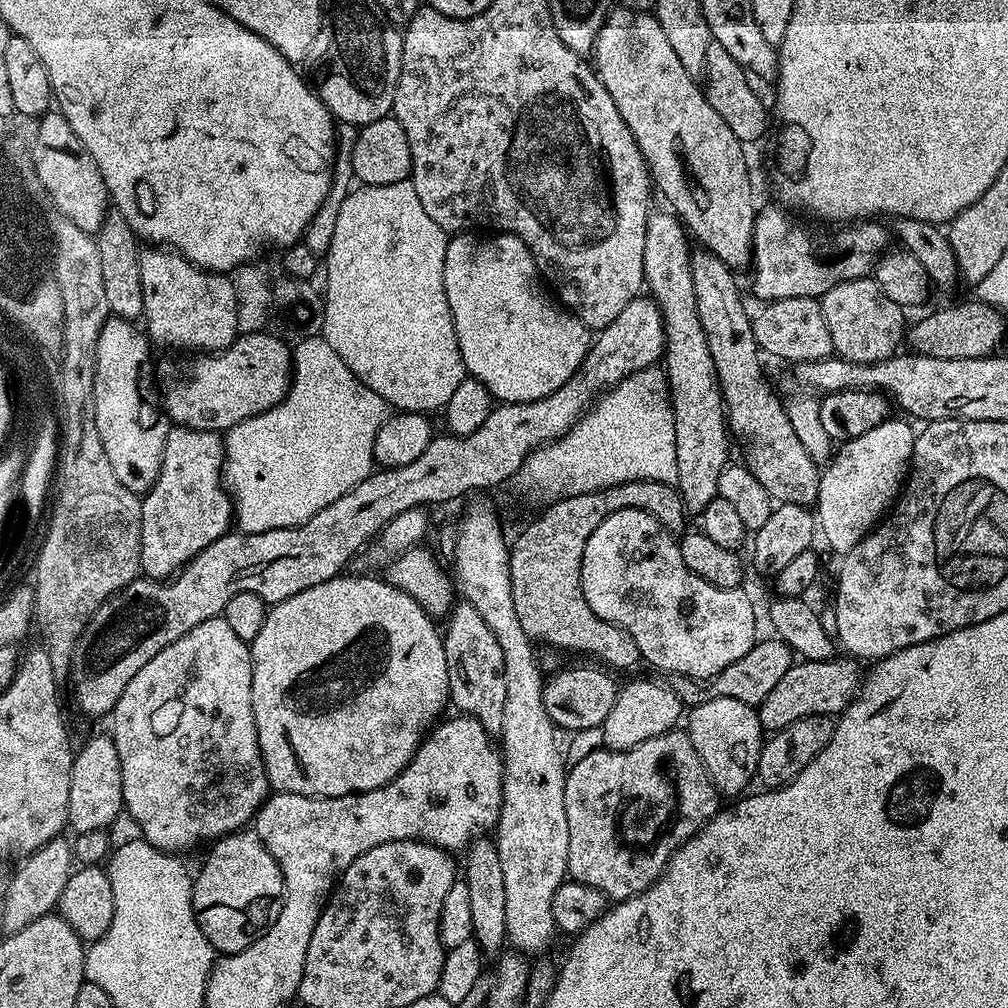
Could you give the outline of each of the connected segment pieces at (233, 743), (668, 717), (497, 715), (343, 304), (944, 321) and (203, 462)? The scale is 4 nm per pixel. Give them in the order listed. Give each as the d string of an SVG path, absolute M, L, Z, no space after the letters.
M211 616L206 622L194 626L194 630L182 634L182 638L178 638L178 642L170 642L170 646L166 646L166 650L158 650L158 654L154 654L154 658L150 658L150 662L146 662L146 666L142 666L142 670L138 670L138 674L134 674L134 678L130 678L130 682L126 682L126 690L122 690L122 698L118 698L118 702L110 713L111 720L110 735L120 759L122 794L127 815L132 815L133 822L140 827L139 835L164 852L180 854L183 853L183 848L188 848L191 844L198 843L199 840L215 842L222 836L241 831L247 825L244 823L247 820L249 823L255 817L256 813L260 811L260 805L270 795L268 775L260 757L258 730L254 726L252 649L249 641L238 638L238 634L234 634L234 630L230 630L230 622L226 622L220 616Z
M634 680L624 685L617 691L615 702L611 707L610 714L607 715L600 727L602 734L601 743L603 747L617 752L622 749L632 749L640 742L644 742L647 738L657 737L658 734L671 731L677 724L679 718L681 721L684 712L683 703L675 696L673 690L662 683L662 685L654 680Z
M467 602L453 603L446 623L448 625L443 625L442 635L451 703L456 703L461 713L481 720L489 733L499 733L502 710L506 706L506 662L502 660L502 646L498 644L494 630L486 624L486 618L482 618L482 614Z
M407 179L386 186L369 184L350 191L338 212L334 238L326 253L328 285L322 288L323 338L360 381L401 412L439 413L466 378L444 289L448 241L438 222L426 214L418 190Z
M973 298L969 304L956 304L953 308L940 308L924 316L906 332L906 344L913 353L947 360L965 360L993 355L1004 336L1005 317L996 308Z
M173 427L168 434L168 441L164 447L162 454L162 466L160 473L147 492L143 493L140 502L140 525L142 526L142 534L140 535L140 570L145 577L153 580L163 580L176 575L180 569L185 568L190 561L202 550L206 550L206 546L213 544L218 538L229 535L230 529L234 524L234 508L230 503L229 497L220 493L222 489L222 461L224 459L224 441L215 432L199 432L193 428Z

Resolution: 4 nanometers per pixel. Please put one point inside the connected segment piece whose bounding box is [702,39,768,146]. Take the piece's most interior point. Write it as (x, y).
(726, 85)

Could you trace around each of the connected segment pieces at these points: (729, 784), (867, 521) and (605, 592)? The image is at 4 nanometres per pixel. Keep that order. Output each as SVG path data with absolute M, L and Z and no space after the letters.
M717 696L713 700L704 701L693 707L687 713L686 722L687 718L688 737L698 758L704 763L710 783L725 797L739 797L745 791L743 788L757 775L756 767L762 747L759 711L746 702Z
M886 419L843 441L821 471L814 512L822 540L824 536L825 542L837 554L854 550L854 546L858 546L858 542L880 523L901 493L916 441L914 428L907 424L907 419L904 420Z
M623 508L614 514L605 516L598 526L598 530L594 530L594 534L590 534L590 538L586 542L586 550L582 550L580 585L586 602L590 602L590 610L594 610L594 614L598 614L598 618L615 624L617 628L630 634L630 638L634 638L634 642L638 646L641 657L645 661L649 660L654 667L661 668L662 671L666 672L665 674L684 675L694 681L707 682L718 675L720 671L725 670L730 663L737 662L738 658L742 658L758 640L758 635L756 635L756 608L752 605L751 598L744 593L745 589L743 587L719 588L718 586L710 586L710 582L706 582L706 578L698 578L698 574L694 574L694 570L690 570L690 566L686 566L686 562L682 562L679 539L667 528L663 528L643 508Z

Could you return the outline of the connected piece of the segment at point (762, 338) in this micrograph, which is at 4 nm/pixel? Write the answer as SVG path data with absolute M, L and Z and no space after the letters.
M782 298L765 303L761 308L764 309L752 316L757 349L768 351L780 360L790 360L795 365L826 360L833 355L830 330L826 330L819 299Z

